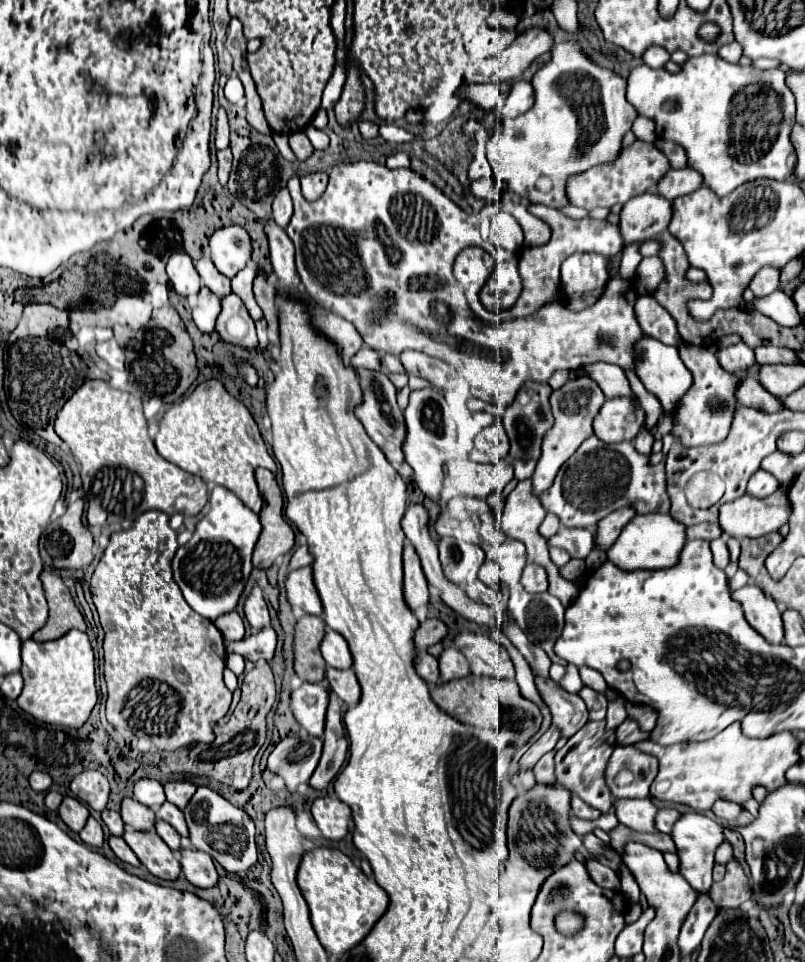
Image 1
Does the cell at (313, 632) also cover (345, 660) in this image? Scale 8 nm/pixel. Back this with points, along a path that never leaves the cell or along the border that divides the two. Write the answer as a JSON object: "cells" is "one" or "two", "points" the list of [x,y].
{"cells":"two","points":[[327,627],[327,629],[325,629],[325,638],[322,640],[320,646],[321,653],[324,657],[324,660],[326,661],[327,667]]}

